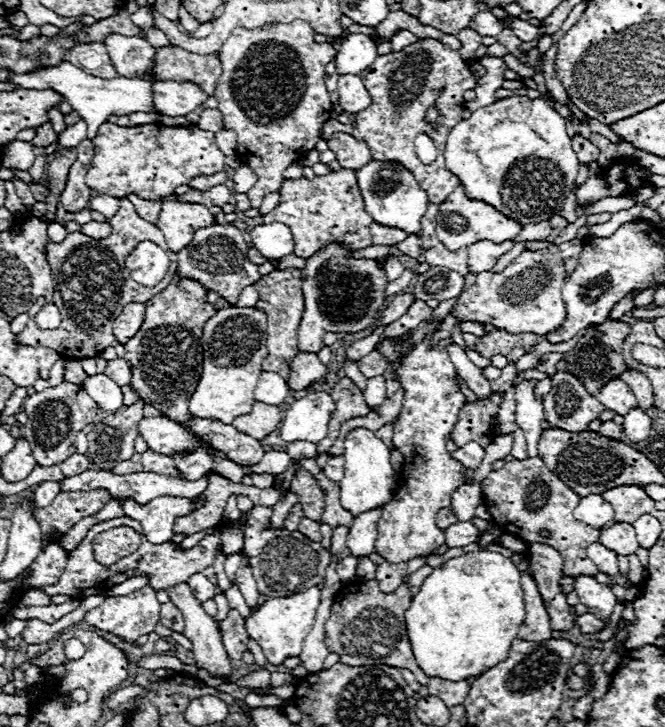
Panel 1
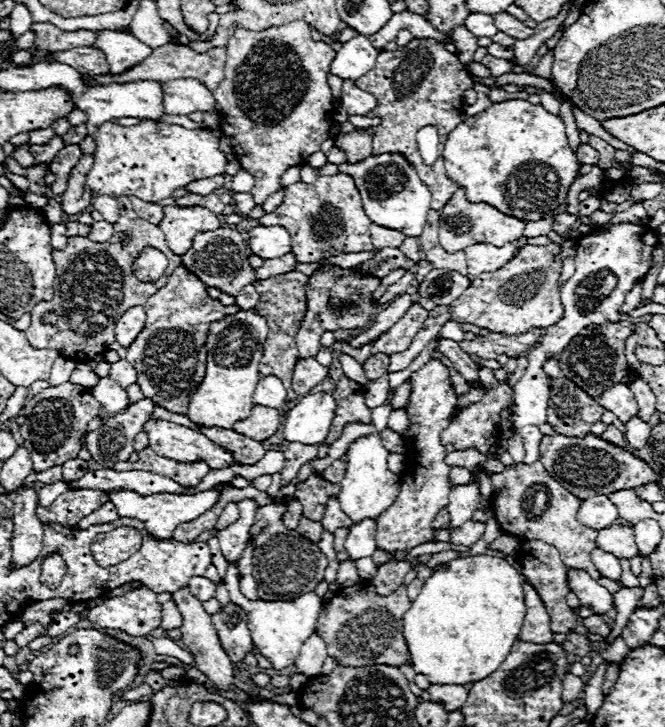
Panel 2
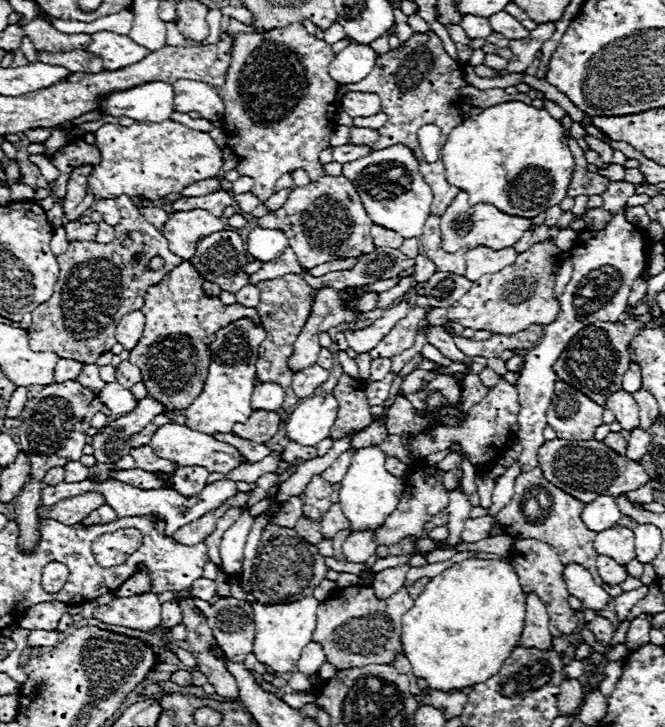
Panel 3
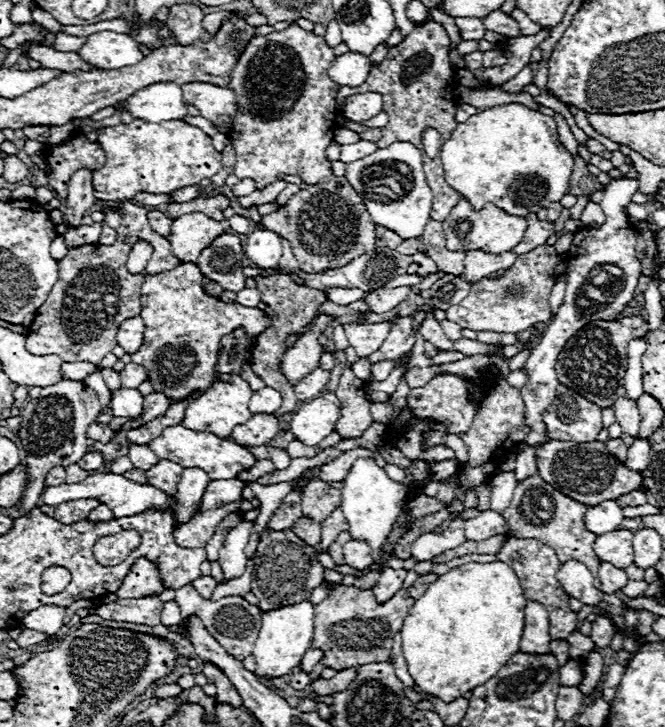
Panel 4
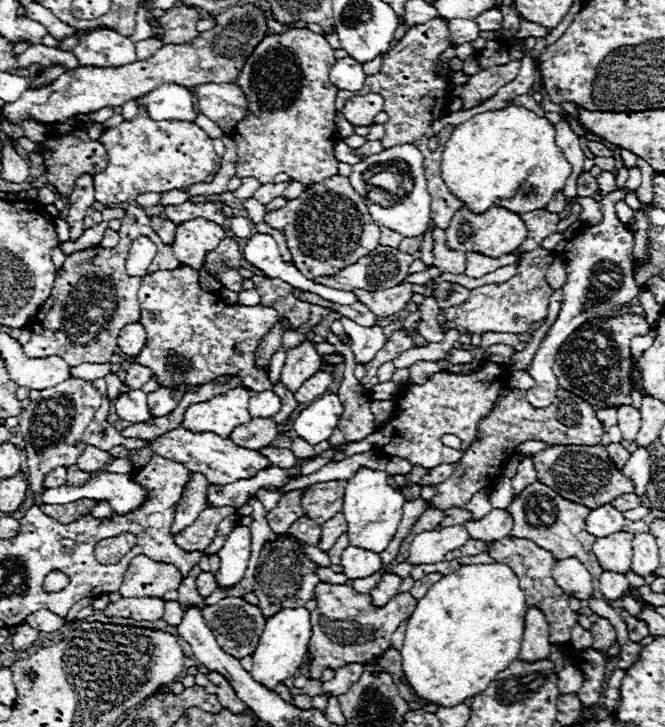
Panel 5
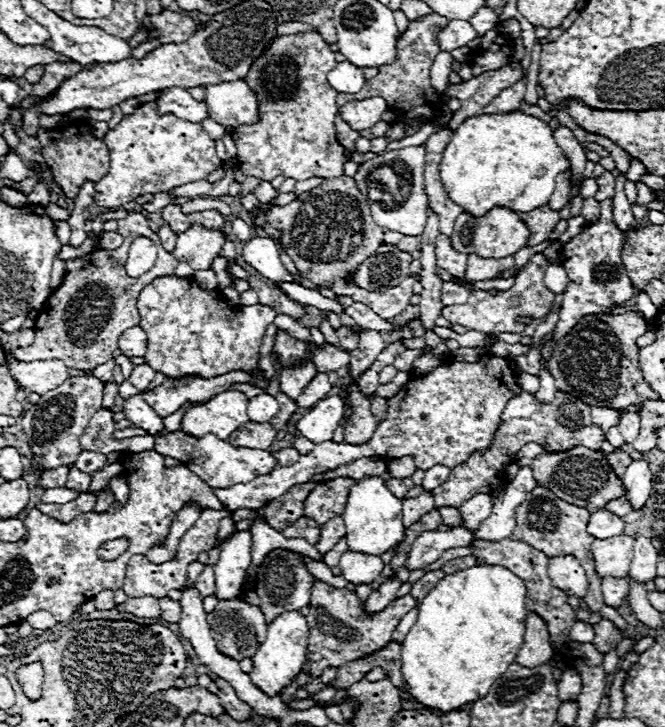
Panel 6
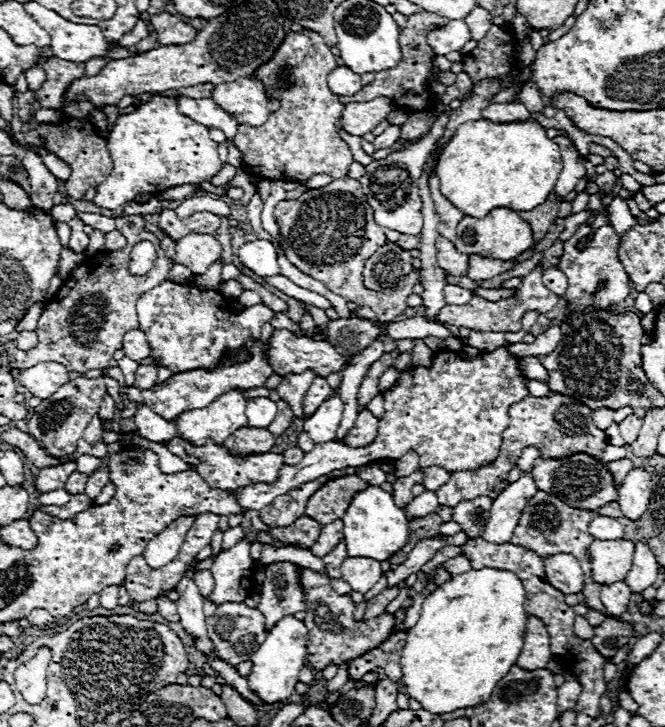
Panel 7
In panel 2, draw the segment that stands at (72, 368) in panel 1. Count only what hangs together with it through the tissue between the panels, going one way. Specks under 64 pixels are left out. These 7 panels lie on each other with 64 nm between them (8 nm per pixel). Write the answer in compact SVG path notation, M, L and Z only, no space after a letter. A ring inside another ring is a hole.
M76 362L76 370L72 372L72 376L70 376L70 382L74 382L74 384L82 384L84 388L94 388L98 382L96 380L100 380L92 370L90 370L90 366L86 364L86 362Z

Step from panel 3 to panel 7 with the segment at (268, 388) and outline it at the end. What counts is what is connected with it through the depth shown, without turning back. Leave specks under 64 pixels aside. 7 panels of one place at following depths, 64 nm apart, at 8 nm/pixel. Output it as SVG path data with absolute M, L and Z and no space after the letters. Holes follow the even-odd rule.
M250 398L246 406L246 416L248 416L248 426L250 428L268 428L272 420L276 418L276 402L270 398Z

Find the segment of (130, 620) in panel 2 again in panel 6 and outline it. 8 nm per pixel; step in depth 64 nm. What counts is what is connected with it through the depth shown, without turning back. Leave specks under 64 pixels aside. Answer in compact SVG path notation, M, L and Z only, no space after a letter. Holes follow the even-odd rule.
M128 598L124 604L118 606L118 610L122 612L132 612L136 616L144 616L144 618L156 618L162 614L158 600L156 598Z

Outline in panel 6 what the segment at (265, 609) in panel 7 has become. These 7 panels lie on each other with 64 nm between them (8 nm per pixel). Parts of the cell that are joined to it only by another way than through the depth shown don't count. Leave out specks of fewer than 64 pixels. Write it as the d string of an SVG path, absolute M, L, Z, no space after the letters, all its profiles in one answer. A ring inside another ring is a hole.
M272 550L264 564L258 570L258 582L256 582L256 594L260 596L260 610L266 616L266 622L270 624L276 616L292 610L300 610L310 604L310 588L314 578L310 576L308 568L302 564L296 552L290 550Z

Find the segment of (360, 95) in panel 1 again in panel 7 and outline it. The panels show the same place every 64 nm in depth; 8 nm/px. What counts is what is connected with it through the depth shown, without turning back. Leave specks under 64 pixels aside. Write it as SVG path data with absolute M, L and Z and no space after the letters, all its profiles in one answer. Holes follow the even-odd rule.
M378 96L370 102L350 102L342 112L342 126L352 136L364 136L372 132L390 112L394 110L394 100Z

